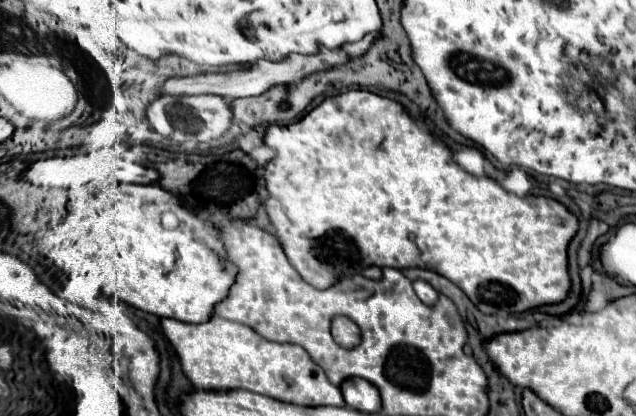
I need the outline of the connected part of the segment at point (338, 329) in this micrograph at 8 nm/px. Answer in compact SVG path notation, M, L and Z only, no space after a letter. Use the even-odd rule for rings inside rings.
M334 318L332 320L332 336L344 348L356 348L361 342L361 331L348 318Z

